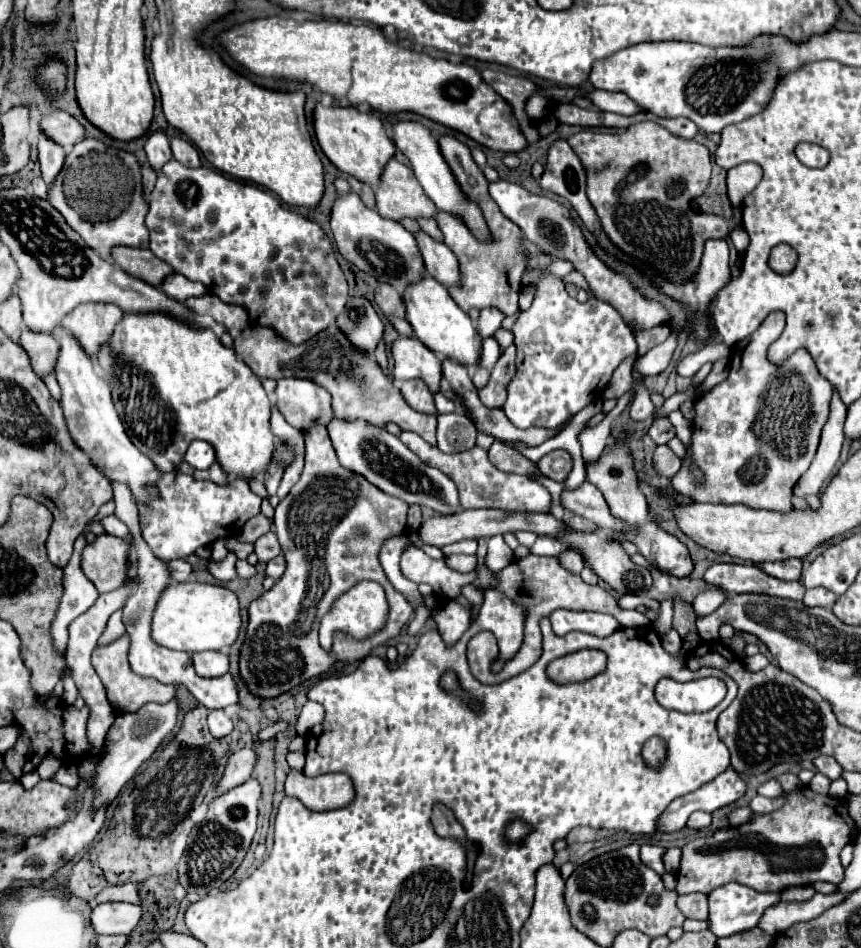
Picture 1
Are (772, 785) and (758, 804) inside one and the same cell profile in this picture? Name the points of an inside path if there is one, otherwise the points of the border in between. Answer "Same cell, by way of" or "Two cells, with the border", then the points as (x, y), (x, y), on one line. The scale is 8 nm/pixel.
Two cells, with the border (759, 794), (761, 796), (764, 796), (765, 798), (770, 799), (785, 796)

